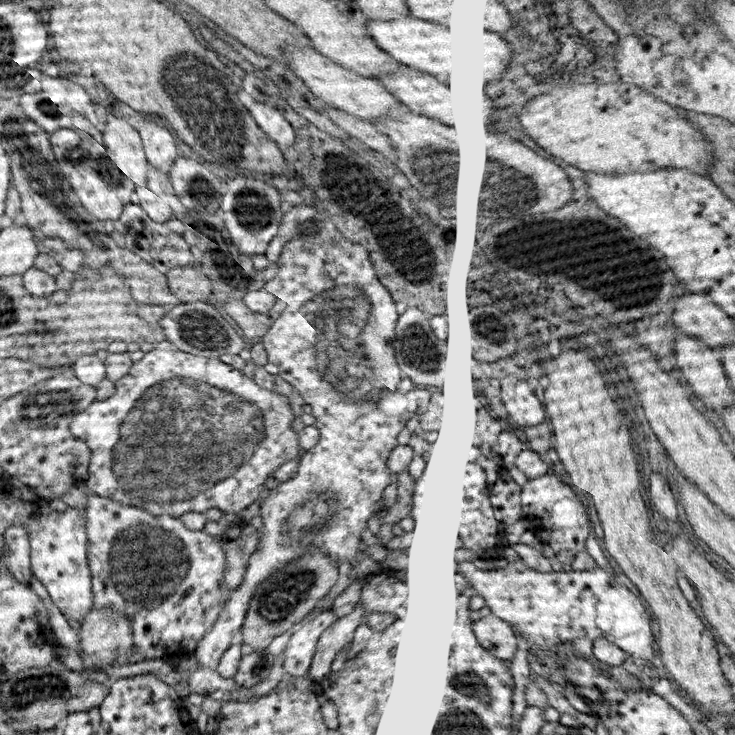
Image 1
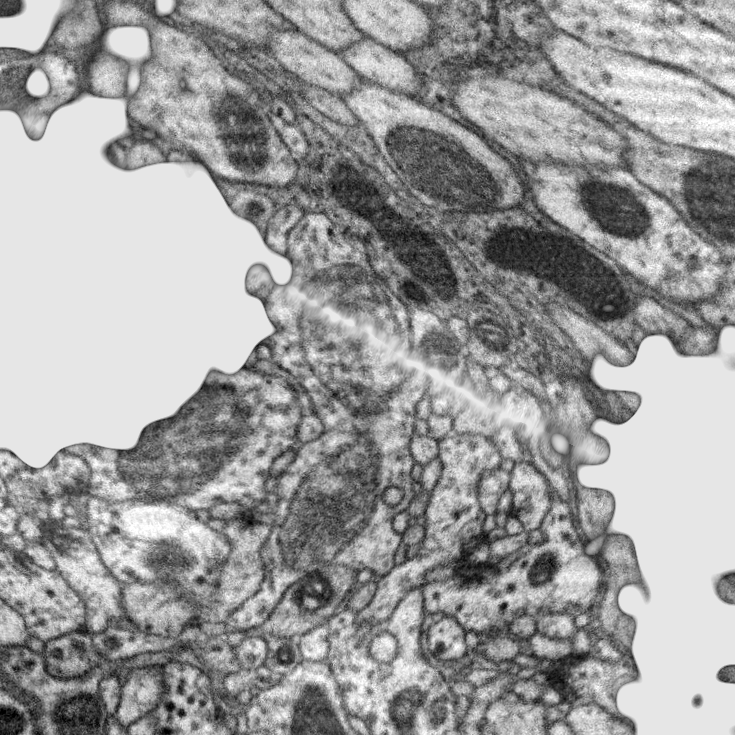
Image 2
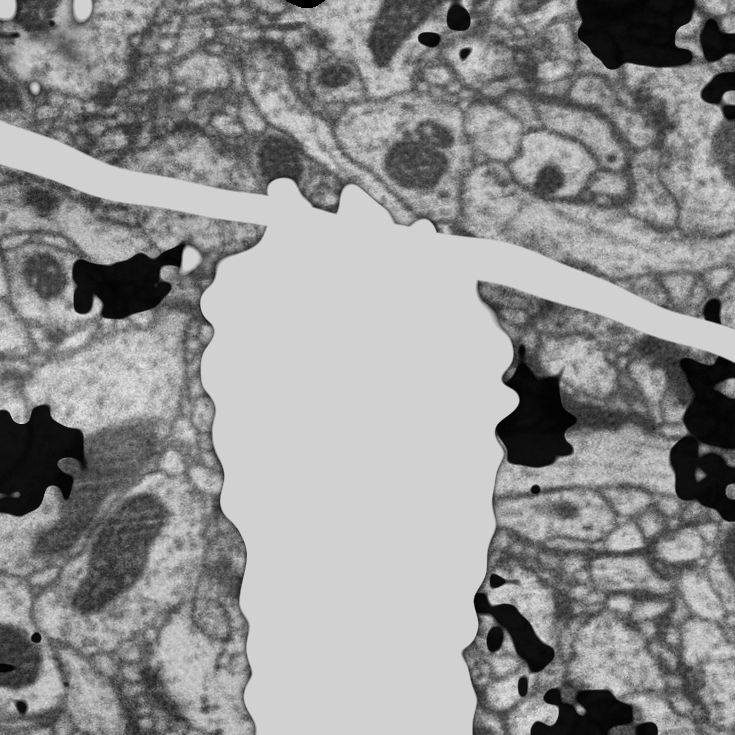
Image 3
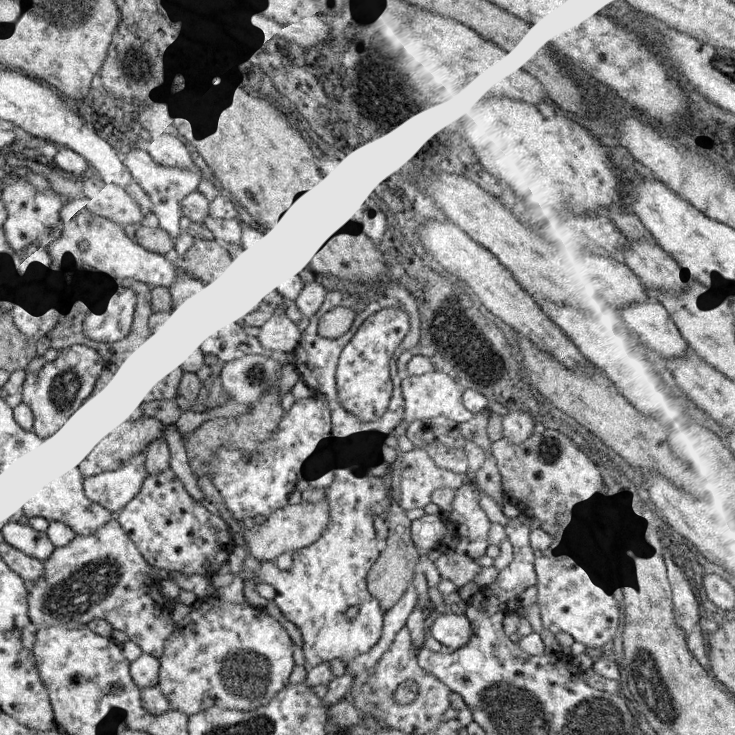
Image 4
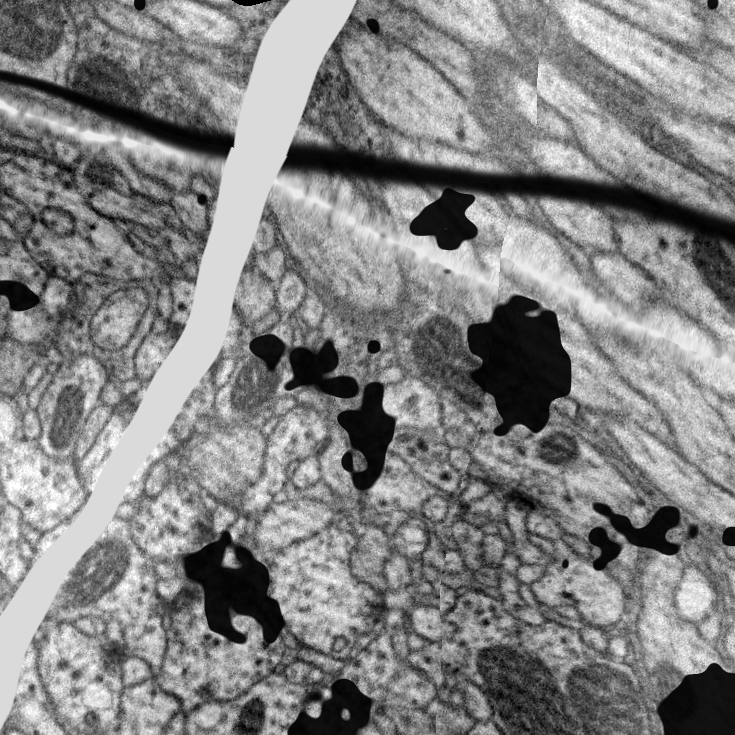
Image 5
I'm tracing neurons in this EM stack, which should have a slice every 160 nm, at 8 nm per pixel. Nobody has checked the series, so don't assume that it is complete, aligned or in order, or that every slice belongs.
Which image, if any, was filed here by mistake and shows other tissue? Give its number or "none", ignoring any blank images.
3

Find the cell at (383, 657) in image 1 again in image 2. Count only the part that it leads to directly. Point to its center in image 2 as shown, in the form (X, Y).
(410, 713)

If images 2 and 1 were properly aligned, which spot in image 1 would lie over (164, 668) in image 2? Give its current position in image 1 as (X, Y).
(137, 693)

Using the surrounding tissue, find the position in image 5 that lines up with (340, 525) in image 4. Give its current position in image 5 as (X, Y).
(320, 526)

